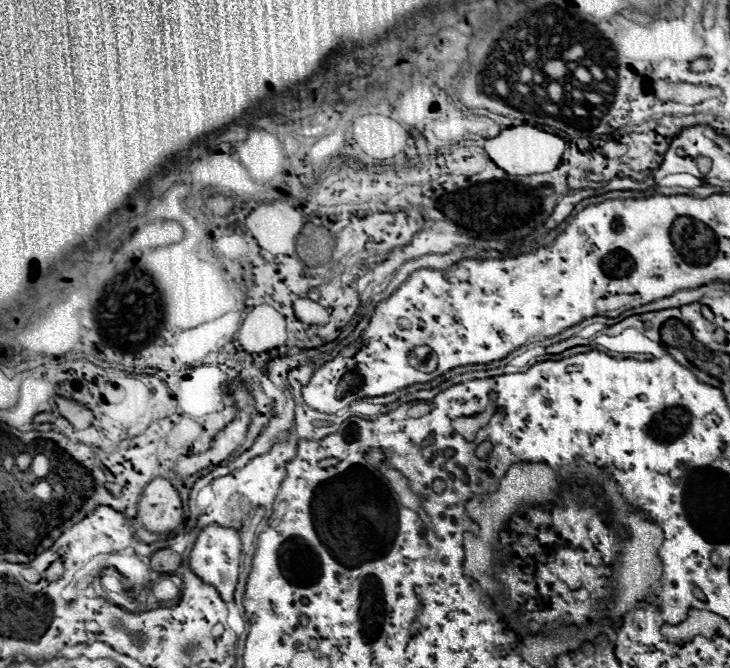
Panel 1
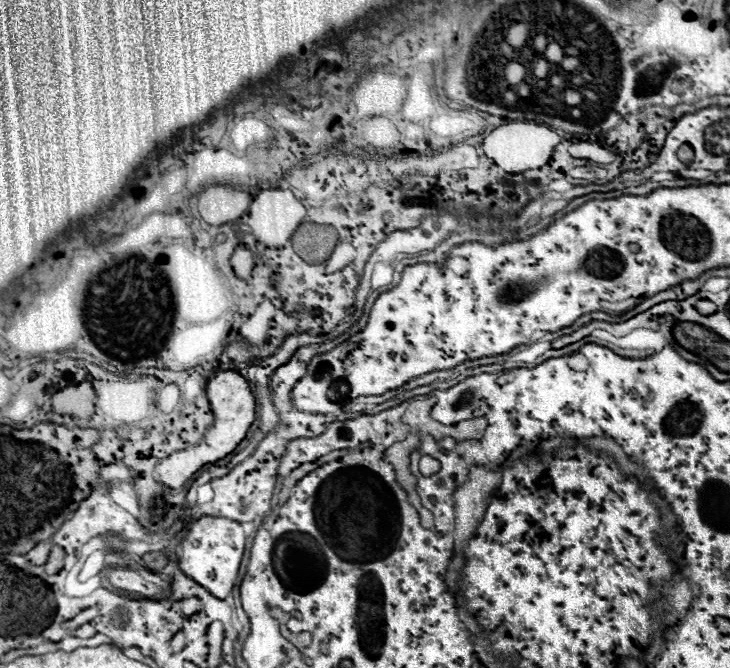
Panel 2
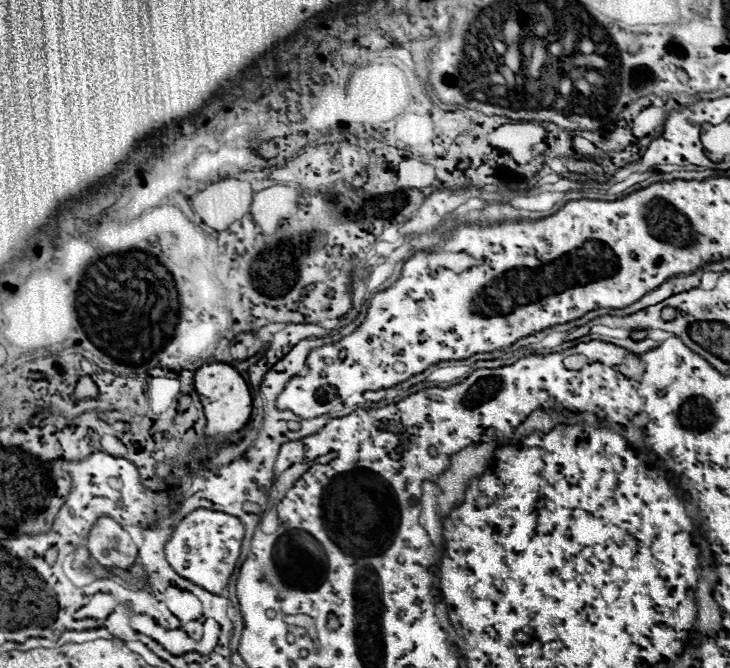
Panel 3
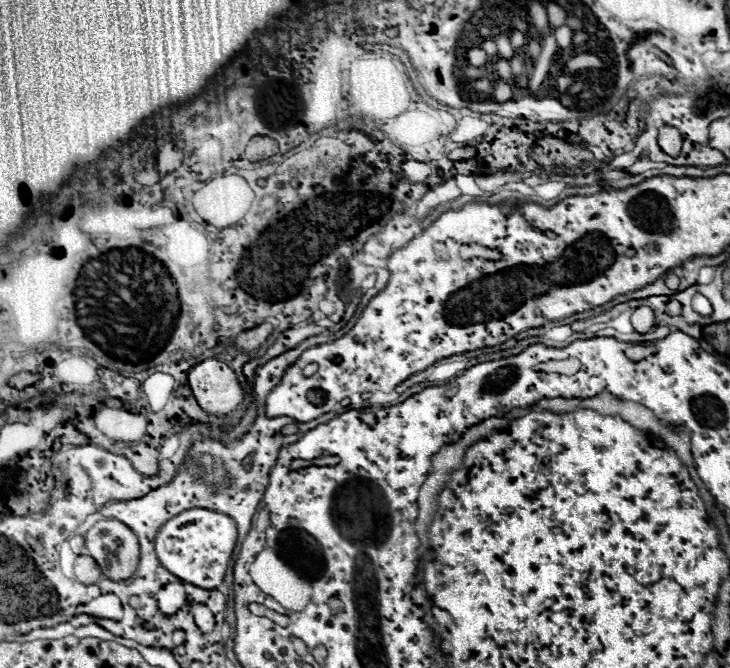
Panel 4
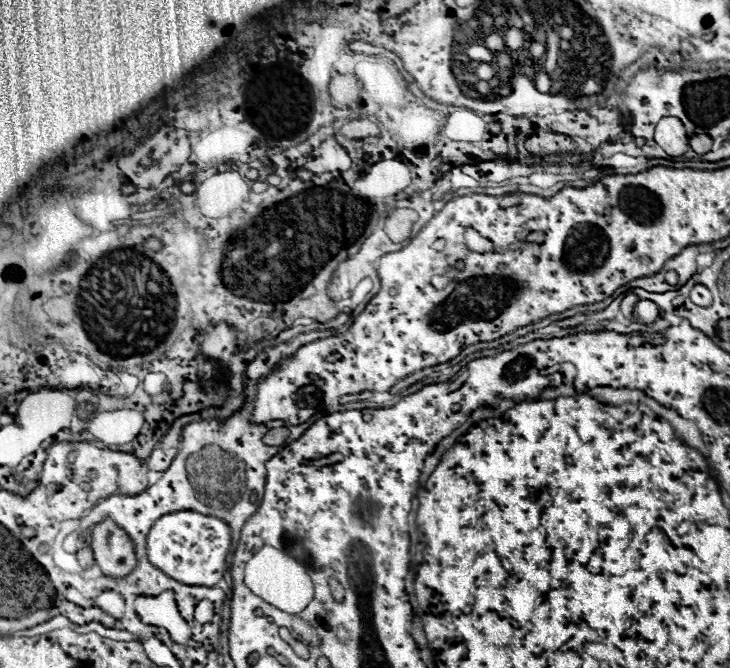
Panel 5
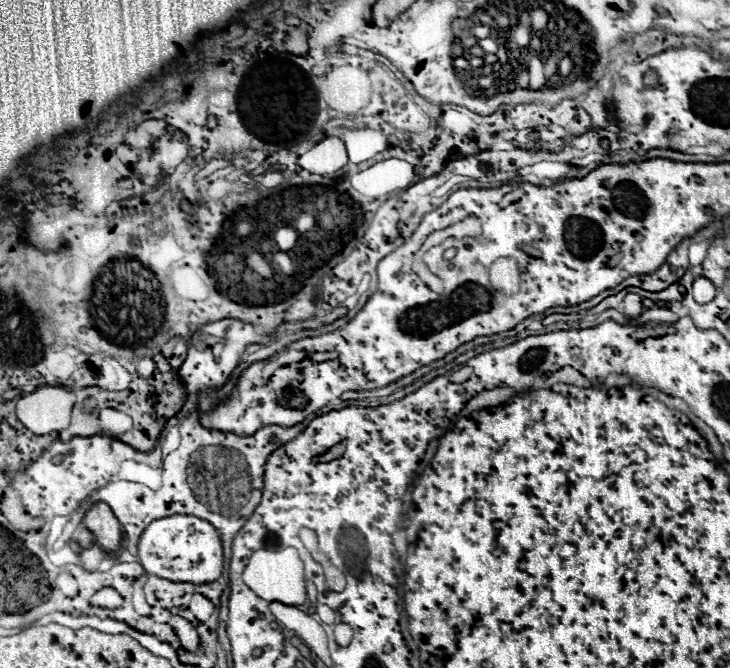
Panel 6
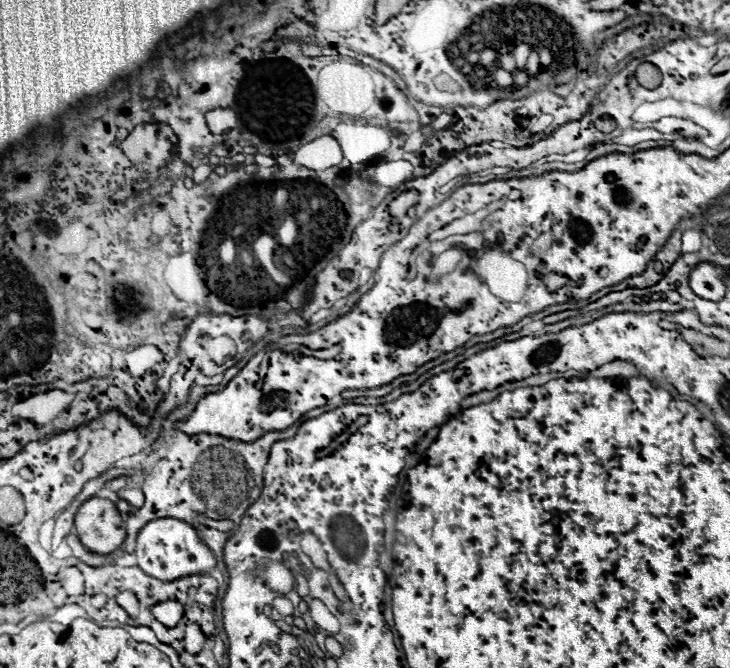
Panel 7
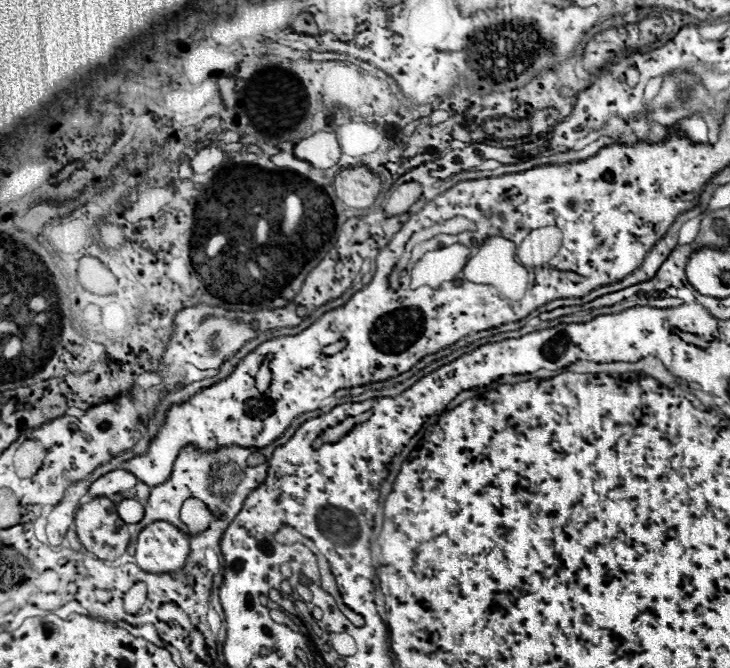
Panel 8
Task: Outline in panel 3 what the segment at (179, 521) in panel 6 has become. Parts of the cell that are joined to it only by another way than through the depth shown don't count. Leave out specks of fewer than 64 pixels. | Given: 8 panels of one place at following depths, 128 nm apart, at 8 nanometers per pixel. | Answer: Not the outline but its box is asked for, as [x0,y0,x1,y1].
[164,508,244,594]

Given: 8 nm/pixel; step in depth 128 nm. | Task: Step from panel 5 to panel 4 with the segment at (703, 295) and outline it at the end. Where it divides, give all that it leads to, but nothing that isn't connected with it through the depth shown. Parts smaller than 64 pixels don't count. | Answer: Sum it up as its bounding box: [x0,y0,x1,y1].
[692,292,712,316]

